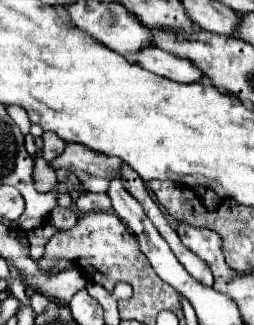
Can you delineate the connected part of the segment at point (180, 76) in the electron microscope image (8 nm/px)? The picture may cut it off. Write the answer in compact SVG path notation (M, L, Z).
M145 46L145 50L139 50L137 54L129 56L129 60L137 62L141 68L145 68L157 76L163 76L163 78L169 78L175 82L183 82L183 84L191 84L191 82L197 82L203 78L201 70L195 68L189 60L167 54L155 46Z

